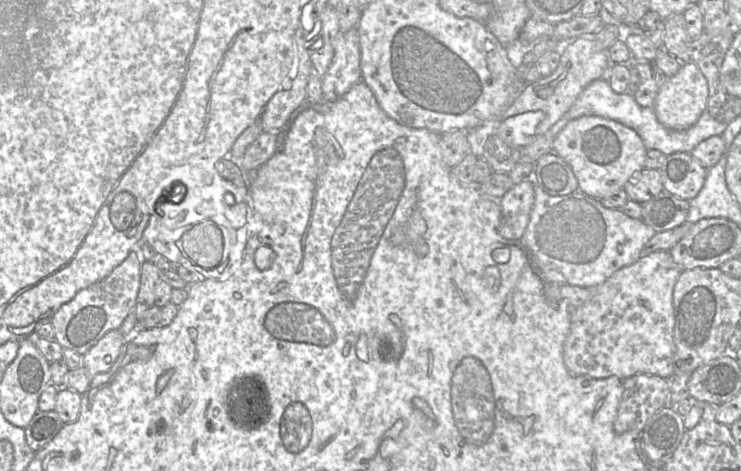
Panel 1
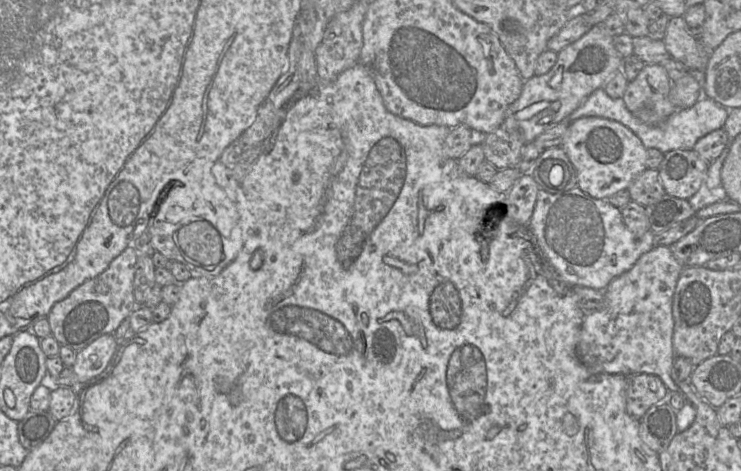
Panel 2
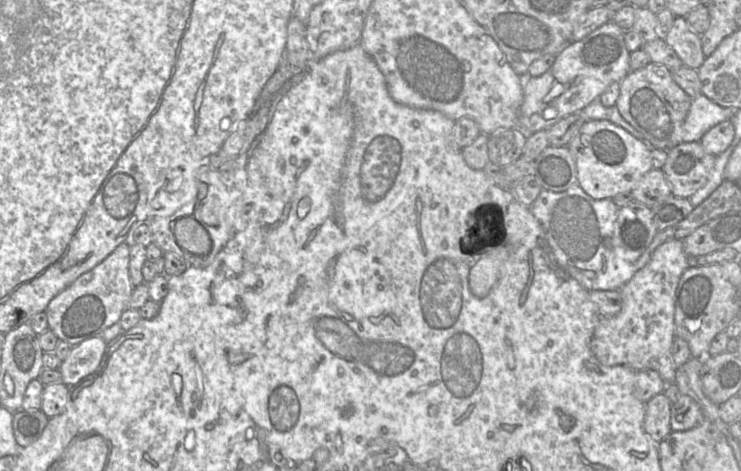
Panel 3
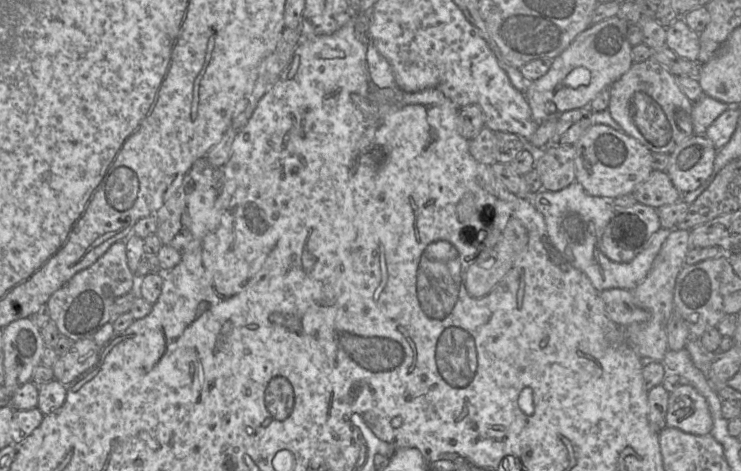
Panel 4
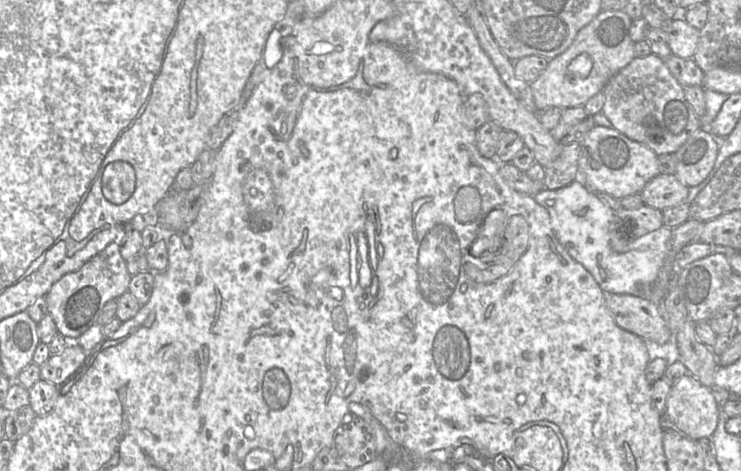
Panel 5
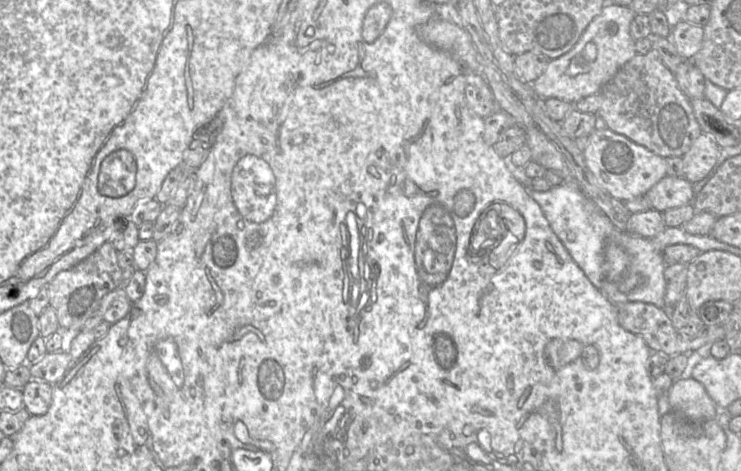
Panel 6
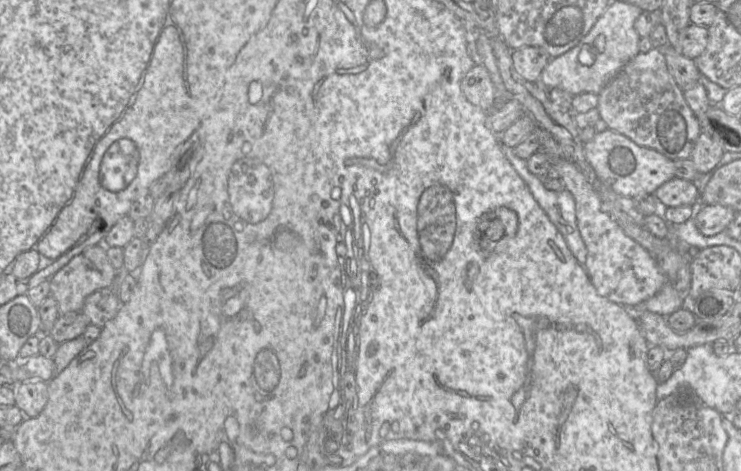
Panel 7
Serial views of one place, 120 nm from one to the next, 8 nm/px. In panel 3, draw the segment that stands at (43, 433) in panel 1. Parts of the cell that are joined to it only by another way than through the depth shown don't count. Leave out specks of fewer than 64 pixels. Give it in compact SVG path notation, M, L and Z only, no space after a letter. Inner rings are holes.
M20 409L13 414L13 434L20 448L35 442L43 433L49 418L41 410Z

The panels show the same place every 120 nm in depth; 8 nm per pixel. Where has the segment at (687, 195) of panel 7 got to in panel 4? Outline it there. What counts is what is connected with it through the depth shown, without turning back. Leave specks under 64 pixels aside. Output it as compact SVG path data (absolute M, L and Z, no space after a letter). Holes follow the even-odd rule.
M653 170L650 176L634 190L637 201L655 209L673 204L683 197L666 171Z

